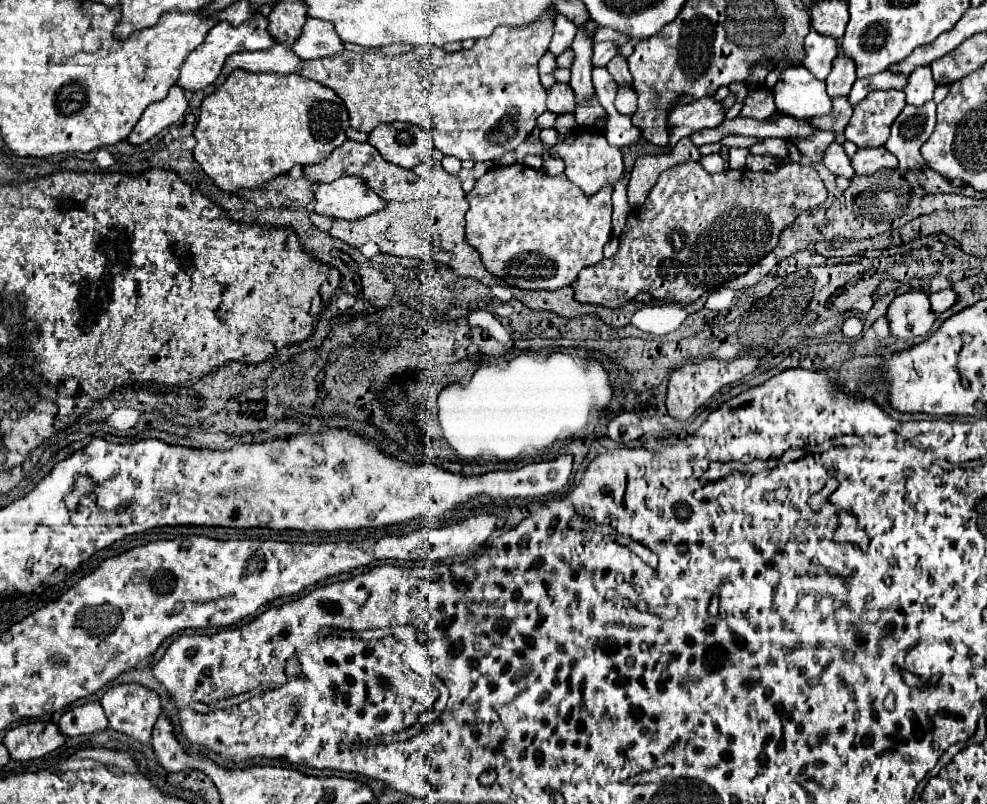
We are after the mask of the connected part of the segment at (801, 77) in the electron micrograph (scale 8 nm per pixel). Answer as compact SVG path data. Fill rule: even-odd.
M792 66L786 68L780 78L778 84L772 90L774 94L774 102L776 102L776 110L786 114L786 116L794 116L800 120L810 120L810 118L818 118L818 116L826 116L832 112L832 98L828 98L826 94L826 86L822 80L816 80L810 72L806 72L806 68L802 66Z

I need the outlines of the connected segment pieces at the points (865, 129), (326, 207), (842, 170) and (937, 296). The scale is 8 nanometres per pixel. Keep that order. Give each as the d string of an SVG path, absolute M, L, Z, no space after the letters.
M876 90L870 92L856 108L844 136L858 148L878 148L890 136L890 126L906 106L904 92Z
M344 176L330 184L318 184L316 192L314 192L314 210L318 214L326 214L330 218L356 220L356 218L374 214L386 206L388 206L388 202L382 200L382 196L378 196L376 192L372 192L372 188L366 188L366 182L358 176Z
M834 142L830 144L830 148L826 150L826 156L824 156L824 164L830 172L834 172L836 176L844 176L844 178L852 178L854 176L854 168L852 168L852 162L850 158L846 156L844 148Z
M940 290L940 292L930 294L932 310L934 310L934 312L938 312L938 314L946 312L946 310L954 304L954 300L956 300L956 296L954 296L954 292L952 292L952 290Z

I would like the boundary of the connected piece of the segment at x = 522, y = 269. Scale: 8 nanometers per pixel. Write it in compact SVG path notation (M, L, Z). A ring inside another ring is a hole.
M496 166L478 178L476 188L466 194L470 204L466 212L466 240L480 252L486 270L510 286L524 290L558 290L570 286L584 268L602 260L602 248L612 234L612 190L602 188L598 194L586 198L564 174L550 178L540 170L522 166Z

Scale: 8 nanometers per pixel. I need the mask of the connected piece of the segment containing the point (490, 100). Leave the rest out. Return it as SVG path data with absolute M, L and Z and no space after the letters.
M552 12L526 28L500 26L492 32L492 36L476 40L470 50L446 52L443 46L412 46L410 52L396 55L342 52L338 56L328 56L326 60L302 60L302 72L298 74L306 80L314 80L332 88L344 100L352 126L346 130L350 140L368 142L368 134L378 124L406 120L422 126L444 156L488 162L502 158L506 152L524 142L536 128L536 118L548 110L546 90L538 80L538 60L548 50L550 38Z

